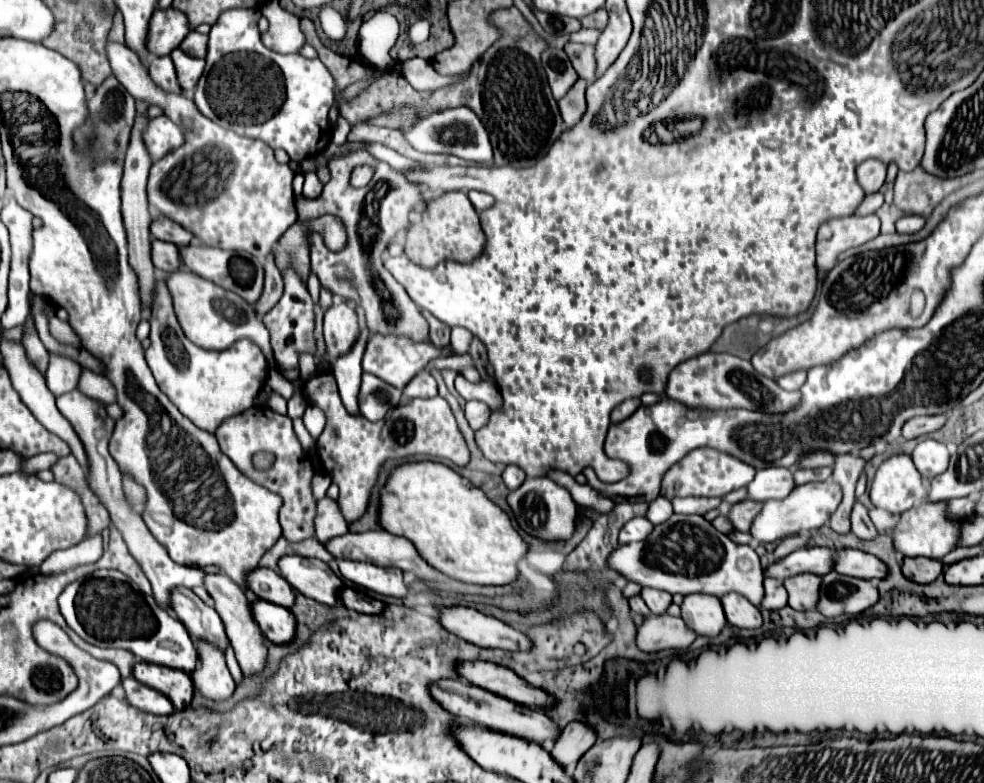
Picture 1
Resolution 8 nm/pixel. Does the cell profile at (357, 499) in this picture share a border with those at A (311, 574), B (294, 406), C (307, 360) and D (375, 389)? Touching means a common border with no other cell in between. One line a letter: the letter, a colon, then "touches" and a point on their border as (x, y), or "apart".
A: apart
B: touches (304, 398)
C: touches (311, 377)
D: touches (370, 420)

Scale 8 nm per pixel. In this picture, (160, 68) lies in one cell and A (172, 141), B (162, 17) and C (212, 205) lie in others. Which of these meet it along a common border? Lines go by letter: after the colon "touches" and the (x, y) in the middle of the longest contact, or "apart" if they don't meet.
A: apart
B: touches (159, 56)
C: touches (160, 86)

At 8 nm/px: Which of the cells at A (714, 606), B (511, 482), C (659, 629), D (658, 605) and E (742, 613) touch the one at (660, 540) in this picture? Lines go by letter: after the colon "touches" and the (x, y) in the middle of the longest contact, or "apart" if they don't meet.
A: touches (704, 593)
B: apart
C: apart
D: touches (658, 588)
E: touches (742, 596)

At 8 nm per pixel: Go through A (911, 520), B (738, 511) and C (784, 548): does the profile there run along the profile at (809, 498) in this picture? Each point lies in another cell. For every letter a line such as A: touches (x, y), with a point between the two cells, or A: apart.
A: apart
B: touches (755, 517)
C: touches (794, 534)

